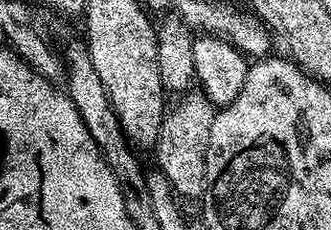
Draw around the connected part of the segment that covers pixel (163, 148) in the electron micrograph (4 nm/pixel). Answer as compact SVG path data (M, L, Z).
M191 89L180 98L175 108L161 125L161 133L157 137L153 154L157 162L157 170L165 175L171 183L174 194L180 200L202 200L207 189L207 146L209 145L209 129L213 129L215 112L214 103L204 97L202 91Z

